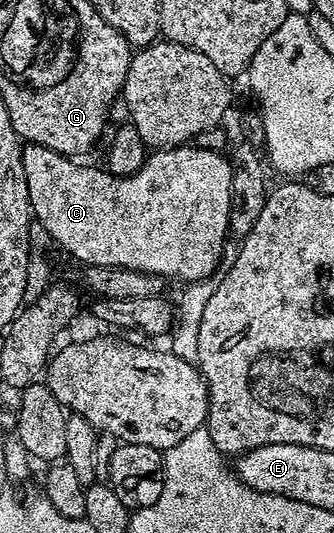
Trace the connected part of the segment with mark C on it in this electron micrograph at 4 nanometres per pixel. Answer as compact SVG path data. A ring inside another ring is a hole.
M193 145L181 147L164 147L154 149L147 154L144 165L131 175L114 175L111 171L98 167L85 167L82 161L56 153L47 147L23 146L22 160L24 161L24 177L28 181L28 197L33 218L50 234L51 240L58 243L70 255L75 255L82 265L92 267L123 267L132 271L142 271L145 275L153 275L166 279L182 279L183 284L196 283L207 279L218 270L218 262L222 260L222 248L227 246L230 213L230 194L233 191L233 173L231 160L222 151L209 151Z

